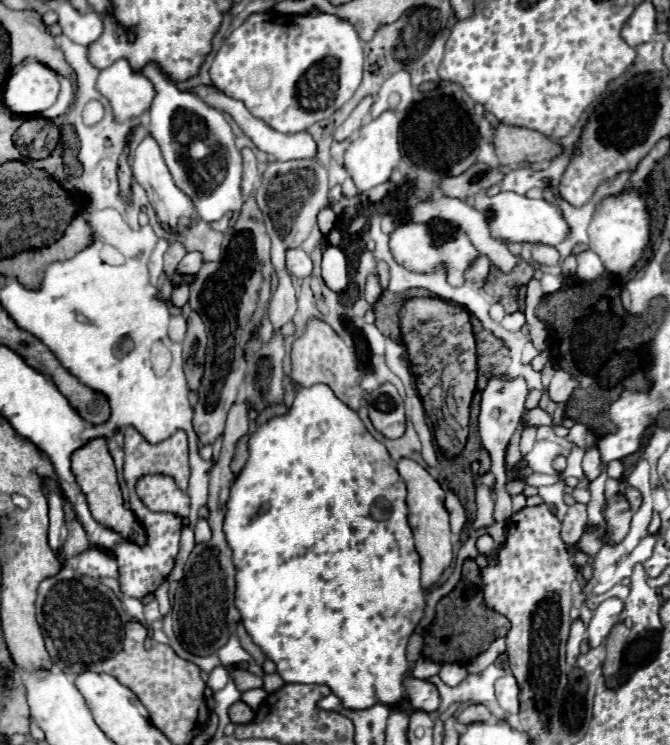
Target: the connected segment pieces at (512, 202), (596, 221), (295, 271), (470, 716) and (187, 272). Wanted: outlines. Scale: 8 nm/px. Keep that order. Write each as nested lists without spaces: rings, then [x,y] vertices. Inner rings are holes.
[[[500,192],[496,196],[488,196],[488,194],[478,194],[472,198],[470,204],[474,210],[488,214],[492,212],[494,218],[488,220],[490,226],[490,234],[496,240],[504,240],[504,242],[530,242],[530,244],[548,244],[548,246],[556,246],[560,240],[566,238],[568,234],[568,226],[562,218],[562,212],[558,206],[546,202],[544,198],[540,200],[530,200],[526,196],[514,194],[514,192]]]
[[[642,190],[630,192],[630,194],[618,194],[612,198],[606,198],[592,218],[592,224],[588,228],[590,234],[590,250],[596,252],[604,264],[604,268],[612,274],[626,274],[642,256],[644,246],[650,240],[648,230],[648,212],[644,206]]]
[[[290,248],[286,250],[286,268],[292,276],[304,278],[312,272],[312,260],[302,248]]]
[[[472,704],[472,706],[468,706],[468,708],[458,716],[458,720],[464,722],[464,724],[470,724],[470,722],[488,722],[490,718],[492,718],[490,710],[488,710],[486,706],[482,706],[482,704]]]
[[[188,252],[182,262],[178,264],[176,268],[176,274],[182,274],[182,276],[194,276],[202,266],[202,256],[198,252]]]

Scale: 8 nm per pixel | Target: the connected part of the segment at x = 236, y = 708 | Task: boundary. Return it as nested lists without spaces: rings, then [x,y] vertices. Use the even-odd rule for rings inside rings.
[[[236,702],[236,704],[230,706],[230,720],[232,720],[234,724],[246,724],[246,722],[250,722],[252,718],[254,718],[254,712],[252,712],[252,708],[250,708],[248,704]]]

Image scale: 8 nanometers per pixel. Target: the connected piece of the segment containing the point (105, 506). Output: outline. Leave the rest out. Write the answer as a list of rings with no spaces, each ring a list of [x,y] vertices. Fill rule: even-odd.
[[[104,438],[88,440],[82,448],[78,448],[78,452],[74,452],[72,472],[74,472],[74,478],[76,478],[82,494],[86,496],[88,508],[90,508],[94,520],[98,520],[98,524],[118,532],[124,540],[130,540],[132,544],[138,544],[138,546],[146,544],[146,532],[144,532],[142,524],[136,520],[136,516],[132,516],[132,510],[124,508],[122,492],[120,492],[120,486],[116,480],[116,468],[114,468],[114,462],[112,462],[112,456],[108,452]]]

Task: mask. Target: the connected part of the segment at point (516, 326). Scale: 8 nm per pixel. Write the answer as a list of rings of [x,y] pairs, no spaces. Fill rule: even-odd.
[[[514,312],[514,314],[508,314],[508,316],[502,320],[502,326],[504,326],[504,328],[508,328],[508,330],[520,330],[524,324],[526,324],[524,312]]]

